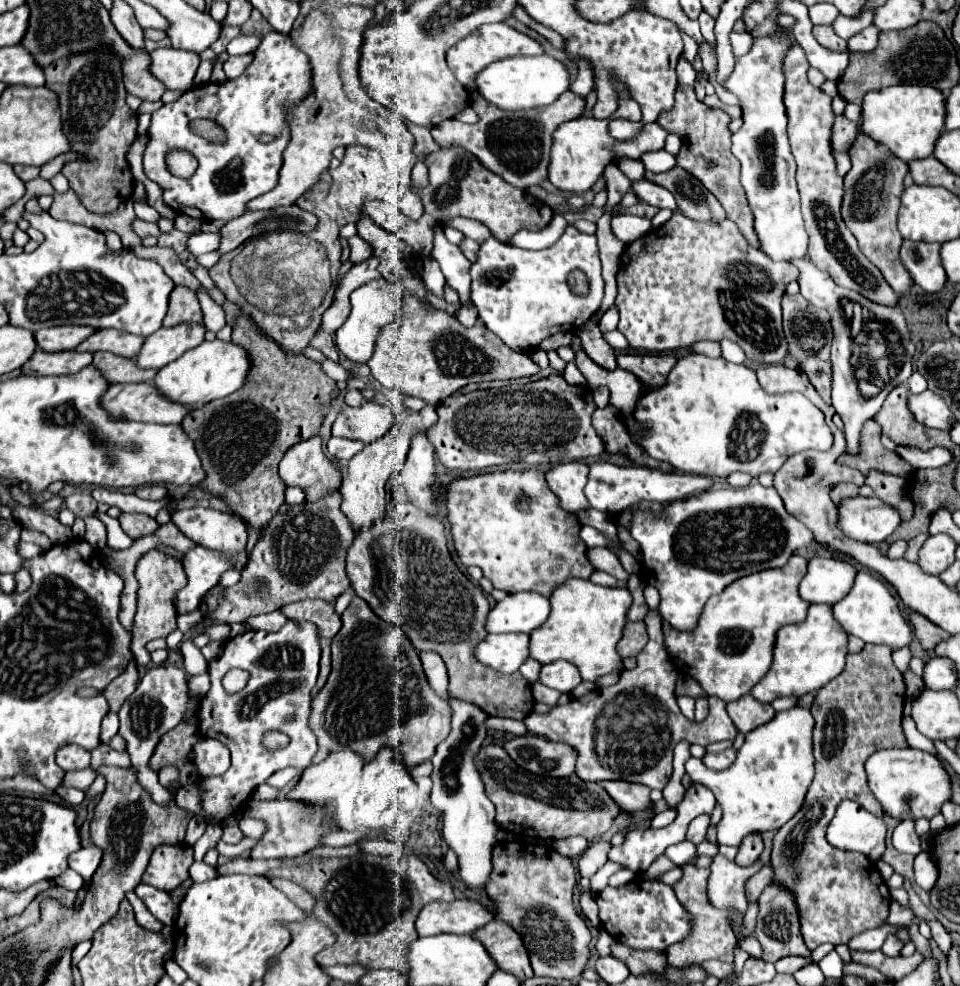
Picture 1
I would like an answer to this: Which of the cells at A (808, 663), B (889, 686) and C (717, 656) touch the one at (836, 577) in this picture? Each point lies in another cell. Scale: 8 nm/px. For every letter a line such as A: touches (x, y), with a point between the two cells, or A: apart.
A: touches (821, 603)
B: apart
C: touches (799, 584)

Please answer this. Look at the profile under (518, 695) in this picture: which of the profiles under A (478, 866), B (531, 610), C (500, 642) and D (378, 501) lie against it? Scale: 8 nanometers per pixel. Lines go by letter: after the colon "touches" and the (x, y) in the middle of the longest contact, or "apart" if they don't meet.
A: touches (469, 702)
B: touches (485, 622)
C: touches (486, 665)
D: touches (389, 507)

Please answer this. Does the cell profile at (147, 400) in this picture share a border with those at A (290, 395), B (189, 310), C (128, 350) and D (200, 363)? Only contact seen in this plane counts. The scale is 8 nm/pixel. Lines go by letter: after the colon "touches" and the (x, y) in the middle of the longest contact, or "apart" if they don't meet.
A: touches (183, 416)
B: apart
C: apart
D: touches (169, 399)

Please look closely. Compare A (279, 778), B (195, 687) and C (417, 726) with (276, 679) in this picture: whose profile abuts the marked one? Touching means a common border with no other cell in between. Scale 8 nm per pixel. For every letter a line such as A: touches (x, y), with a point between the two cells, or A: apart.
A: touches (282, 768)
B: touches (208, 687)
C: touches (311, 728)

